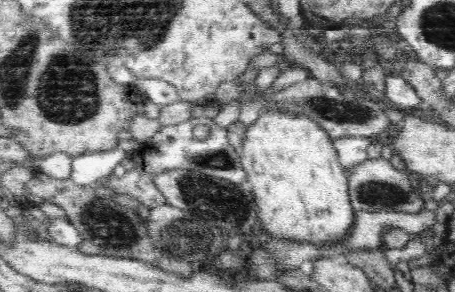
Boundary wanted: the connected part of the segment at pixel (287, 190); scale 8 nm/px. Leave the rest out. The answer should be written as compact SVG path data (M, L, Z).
M265 113L247 127L240 149L241 166L246 172L258 205L259 230L263 236L280 240L309 242L325 247L344 240L355 223L355 209L349 200L347 173L339 164L334 141L313 120L293 114Z

